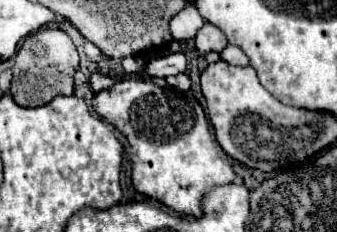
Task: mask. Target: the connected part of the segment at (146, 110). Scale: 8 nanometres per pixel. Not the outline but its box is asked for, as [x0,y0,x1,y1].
[93,78,243,216]

